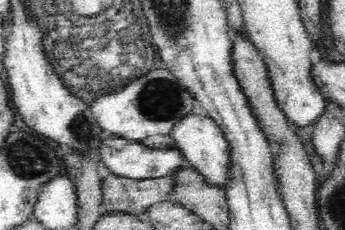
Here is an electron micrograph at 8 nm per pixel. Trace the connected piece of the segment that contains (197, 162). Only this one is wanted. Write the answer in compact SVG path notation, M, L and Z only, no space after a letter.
M190 112L180 116L174 125L170 134L175 141L175 149L182 153L186 163L202 174L208 184L224 188L230 170L230 146L216 121L208 115L200 116Z

